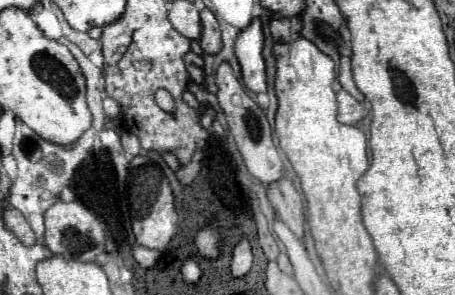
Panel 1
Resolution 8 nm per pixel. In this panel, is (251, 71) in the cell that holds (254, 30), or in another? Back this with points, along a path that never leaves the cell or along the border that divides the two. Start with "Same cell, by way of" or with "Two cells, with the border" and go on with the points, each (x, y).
Same cell, by way of (252, 52)

